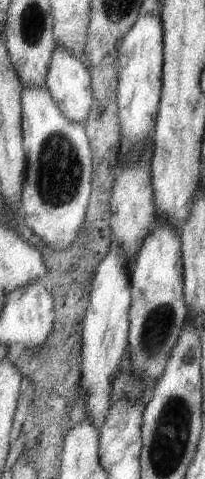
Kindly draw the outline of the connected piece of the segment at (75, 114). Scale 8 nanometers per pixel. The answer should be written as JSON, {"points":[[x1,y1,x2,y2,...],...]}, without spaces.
{"points":[[57,45,47,87,64,115,76,123,86,122,95,100,90,69,76,51]]}

